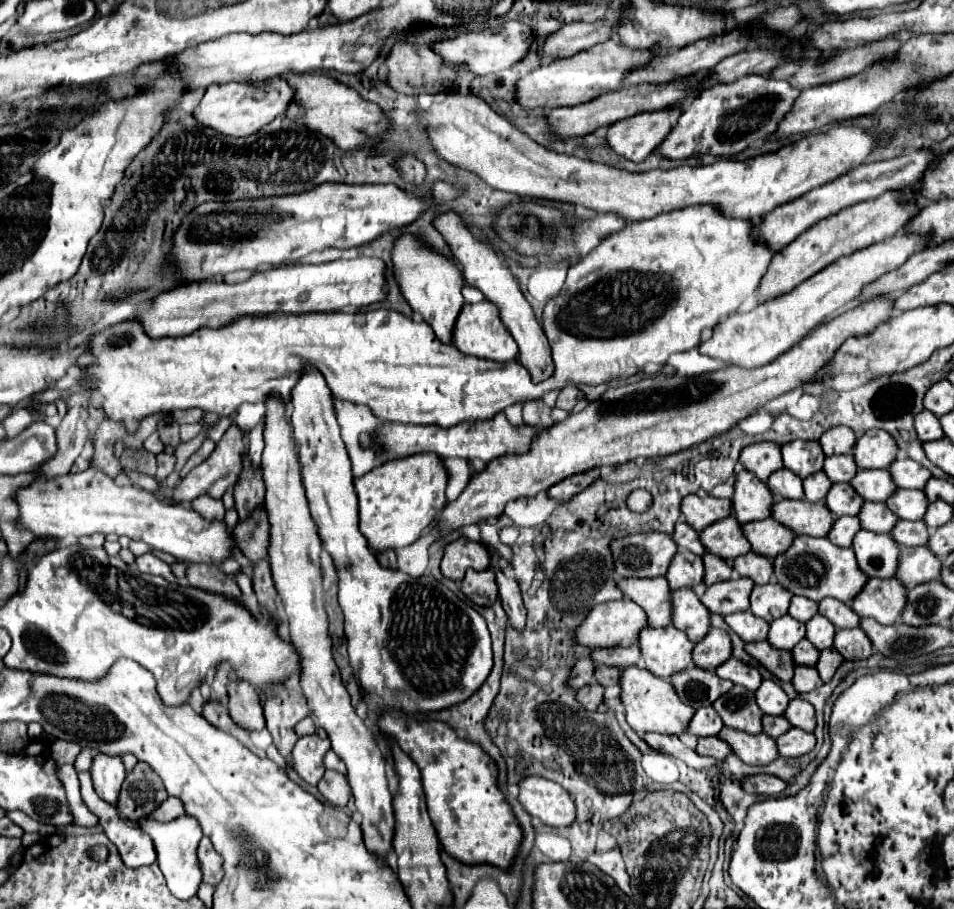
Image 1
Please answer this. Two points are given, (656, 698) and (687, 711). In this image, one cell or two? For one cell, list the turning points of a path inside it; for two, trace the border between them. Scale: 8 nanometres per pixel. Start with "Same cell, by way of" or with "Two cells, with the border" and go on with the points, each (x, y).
Same cell, by way of (672, 707)

